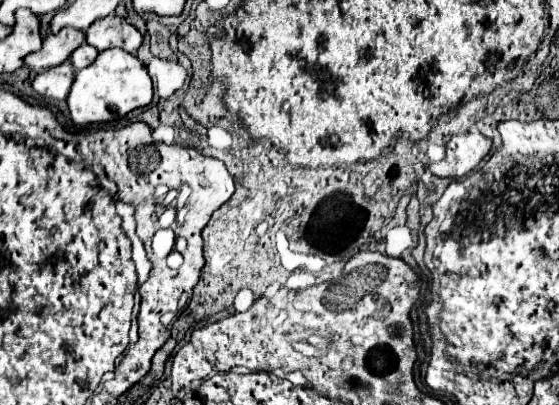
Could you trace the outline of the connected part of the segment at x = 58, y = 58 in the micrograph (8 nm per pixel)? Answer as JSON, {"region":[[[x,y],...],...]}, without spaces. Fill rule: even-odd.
{"region":[[[63,28],[61,32],[47,36],[43,40],[43,48],[39,52],[25,56],[25,66],[35,72],[43,72],[47,68],[59,66],[83,42],[85,42],[85,32],[75,30],[75,28]]]}

